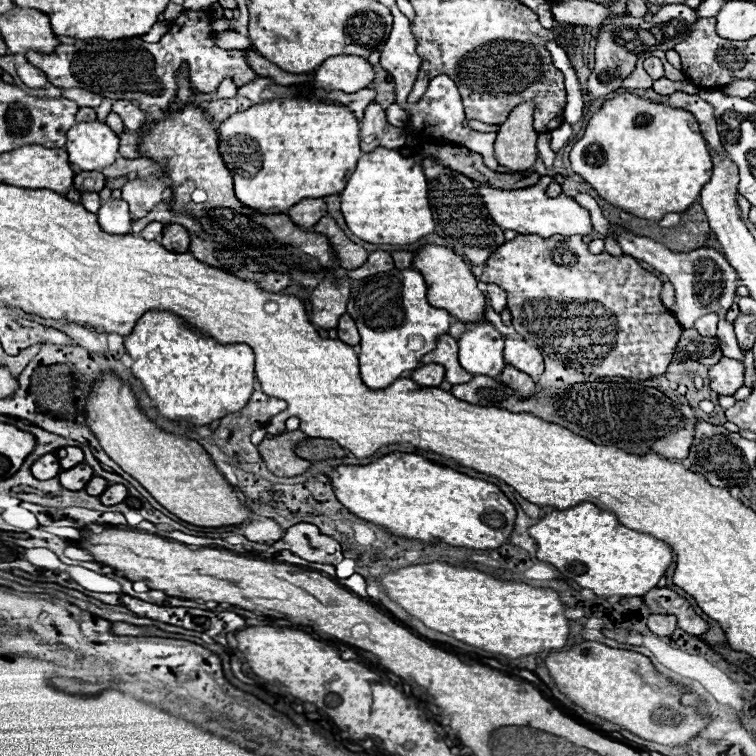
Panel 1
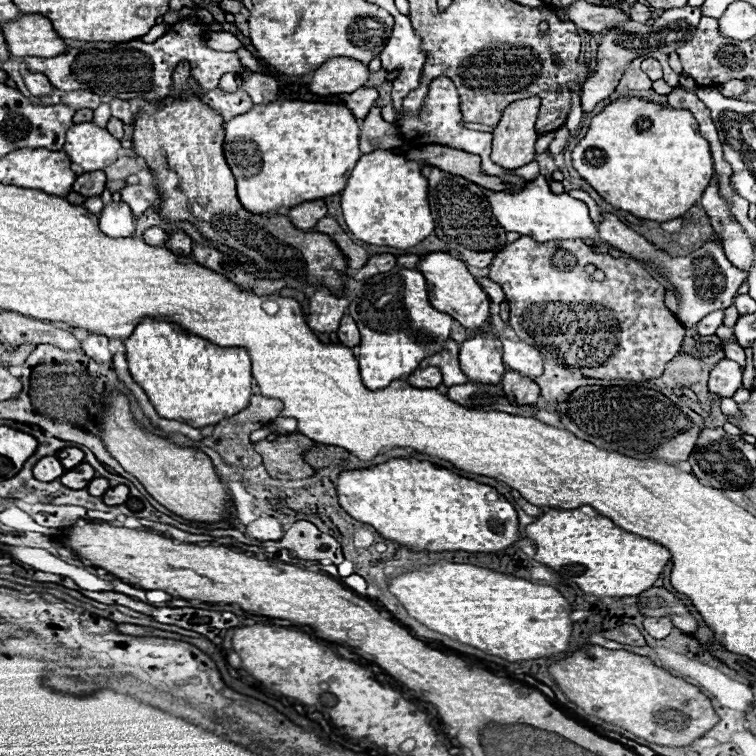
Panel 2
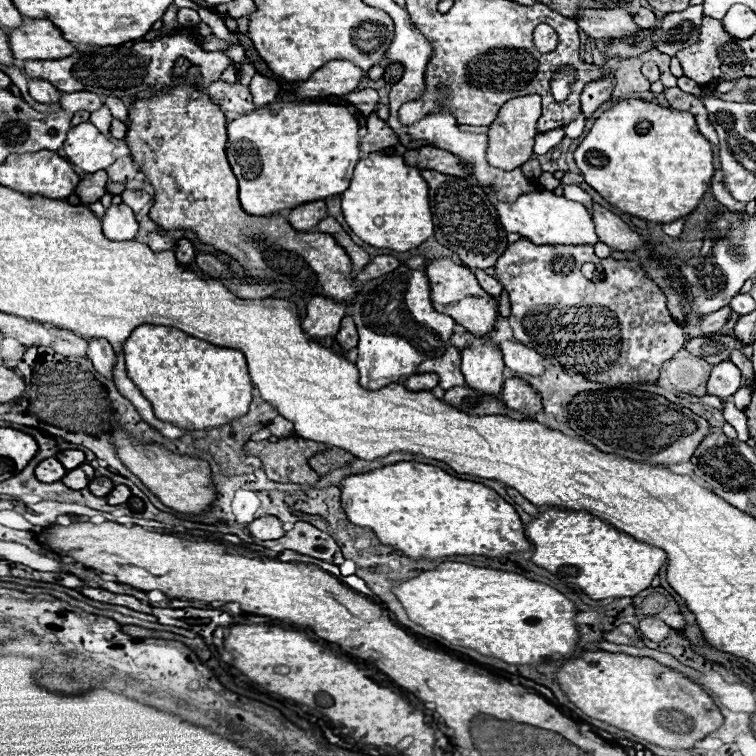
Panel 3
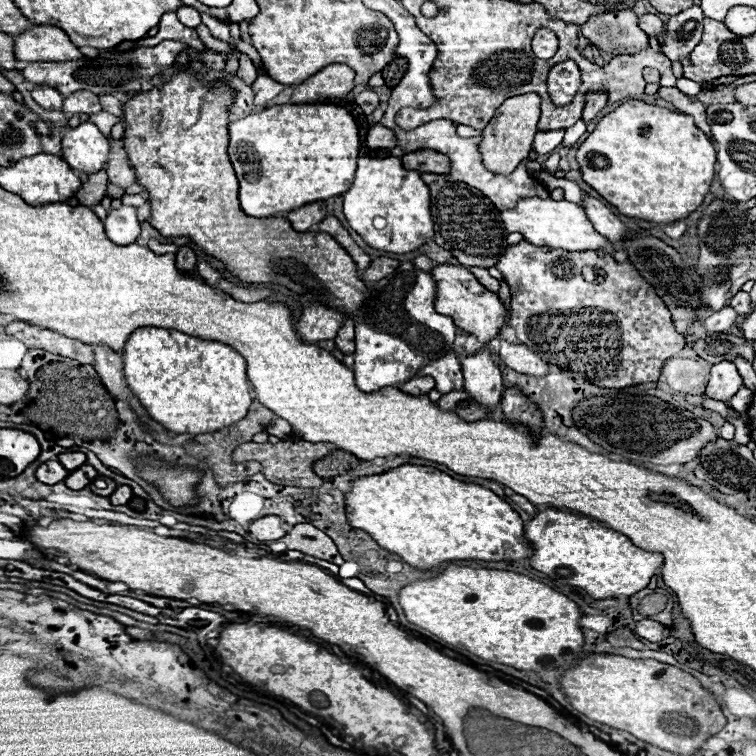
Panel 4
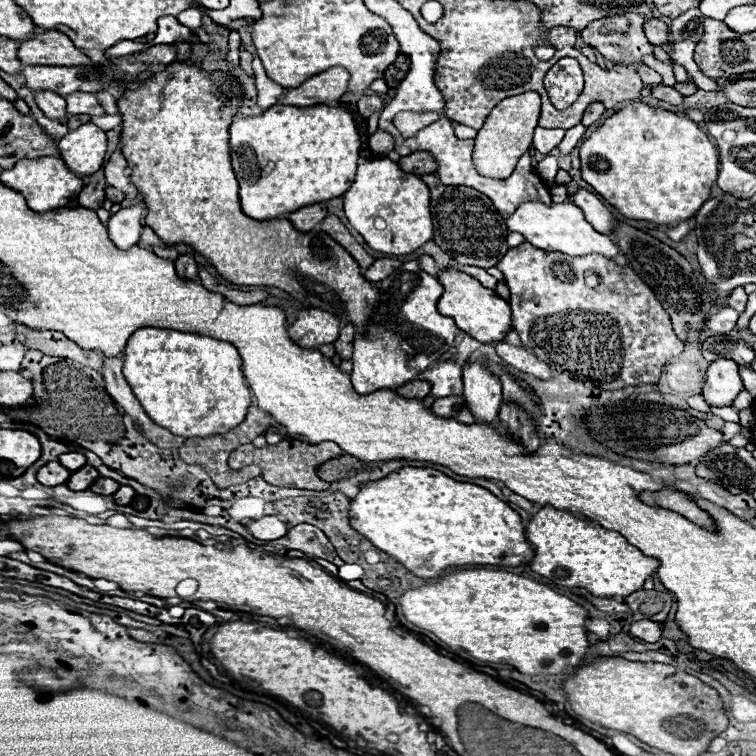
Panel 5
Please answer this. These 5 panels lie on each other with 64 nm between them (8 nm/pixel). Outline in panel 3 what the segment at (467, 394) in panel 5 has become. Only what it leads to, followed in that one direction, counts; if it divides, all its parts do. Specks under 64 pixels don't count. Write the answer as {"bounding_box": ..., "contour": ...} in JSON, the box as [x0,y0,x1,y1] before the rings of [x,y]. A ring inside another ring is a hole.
{"bounding_box":[462,336,504,394],"contour":[[[488,336],[476,338],[468,348],[462,350],[462,374],[466,376],[466,384],[474,390],[480,390],[482,394],[500,394],[504,384],[504,362],[502,352],[496,342],[492,342]]]}

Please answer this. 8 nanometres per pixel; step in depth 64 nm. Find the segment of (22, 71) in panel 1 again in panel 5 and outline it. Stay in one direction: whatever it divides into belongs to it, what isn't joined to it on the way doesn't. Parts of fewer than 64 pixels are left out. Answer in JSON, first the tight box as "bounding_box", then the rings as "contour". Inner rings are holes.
{"bounding_box":[34,90,66,118],"contour":[[[38,90],[34,92],[36,104],[48,118],[64,118],[66,116],[66,100],[60,98],[60,94],[52,94],[52,90]]]}

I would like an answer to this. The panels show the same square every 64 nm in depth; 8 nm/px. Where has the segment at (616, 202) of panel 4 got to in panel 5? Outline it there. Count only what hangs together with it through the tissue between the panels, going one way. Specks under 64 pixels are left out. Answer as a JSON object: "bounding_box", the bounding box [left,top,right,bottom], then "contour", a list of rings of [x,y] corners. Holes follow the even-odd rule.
{"bounding_box":[580,102,718,224],"contour":[[[630,102],[620,112],[606,118],[580,146],[580,164],[582,178],[622,216],[656,224],[674,224],[692,218],[710,198],[710,188],[718,178],[718,150],[708,134],[704,134],[688,116],[678,116],[642,102]]]}

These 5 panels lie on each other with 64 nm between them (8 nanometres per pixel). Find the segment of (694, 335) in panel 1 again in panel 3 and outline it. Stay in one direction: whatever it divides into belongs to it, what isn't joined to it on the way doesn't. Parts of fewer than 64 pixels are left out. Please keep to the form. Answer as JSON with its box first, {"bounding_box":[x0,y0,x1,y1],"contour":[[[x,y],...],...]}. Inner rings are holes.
{"bounding_box":[684,334,752,364],"contour":[[[710,334],[710,336],[698,336],[690,338],[684,346],[688,352],[704,358],[708,364],[716,364],[730,358],[730,352],[734,348],[740,348],[748,358],[752,358],[752,346],[740,344],[734,336],[722,336],[722,334]]]}

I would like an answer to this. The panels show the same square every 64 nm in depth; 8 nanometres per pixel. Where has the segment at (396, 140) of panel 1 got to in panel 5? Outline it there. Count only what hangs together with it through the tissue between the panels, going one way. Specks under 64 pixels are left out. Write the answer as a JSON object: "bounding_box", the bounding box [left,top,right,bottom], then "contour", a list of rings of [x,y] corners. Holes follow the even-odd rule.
{"bounding_box":[368,130,394,154],"contour":[[[376,130],[370,138],[368,138],[368,146],[374,154],[388,154],[390,150],[394,150],[394,138],[390,136],[390,132],[386,130]]]}

